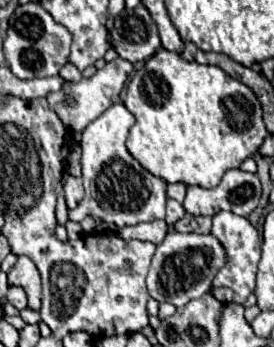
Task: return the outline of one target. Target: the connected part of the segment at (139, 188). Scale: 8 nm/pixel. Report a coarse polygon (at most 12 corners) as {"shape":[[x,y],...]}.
{"shape":[[112,104],[82,132],[86,196],[74,222],[164,218],[166,182],[126,148],[134,116]]}

